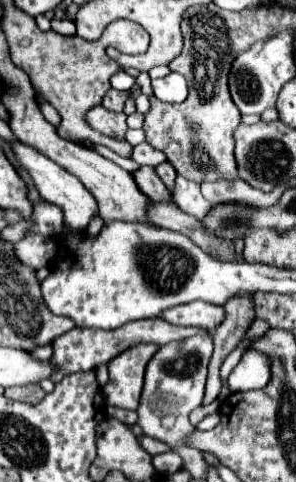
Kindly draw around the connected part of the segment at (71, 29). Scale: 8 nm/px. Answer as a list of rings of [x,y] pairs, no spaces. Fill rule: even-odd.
[[[53,19],[51,21],[51,29],[57,31],[59,35],[65,35],[65,37],[75,35],[75,23],[69,21],[69,19]]]

